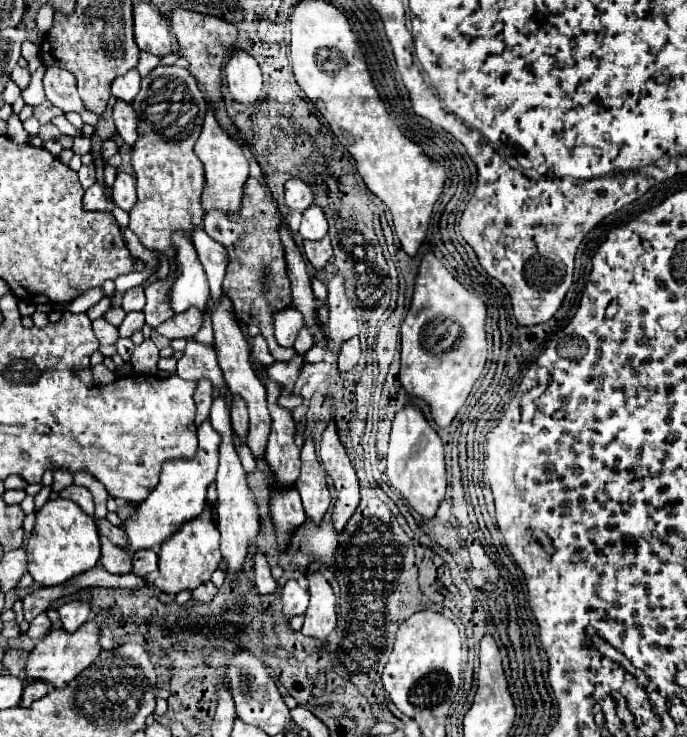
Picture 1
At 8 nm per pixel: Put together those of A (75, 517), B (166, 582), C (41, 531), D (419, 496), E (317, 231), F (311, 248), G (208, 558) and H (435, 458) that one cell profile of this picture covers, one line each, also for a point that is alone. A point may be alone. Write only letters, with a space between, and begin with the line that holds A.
A C
B G
D H
E
F

